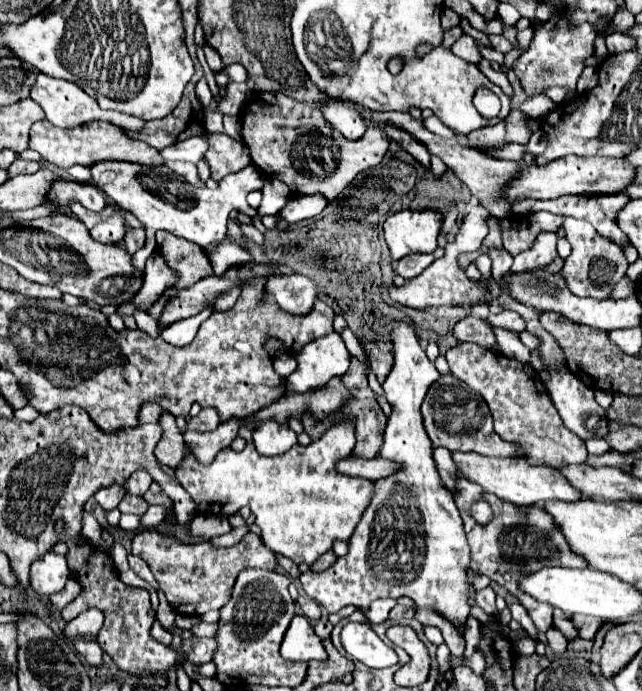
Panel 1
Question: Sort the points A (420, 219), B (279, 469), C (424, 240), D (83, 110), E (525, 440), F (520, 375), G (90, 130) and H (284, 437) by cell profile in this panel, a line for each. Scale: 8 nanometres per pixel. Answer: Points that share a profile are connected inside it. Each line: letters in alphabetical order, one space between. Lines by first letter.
A C
B
D
E F
G
H

